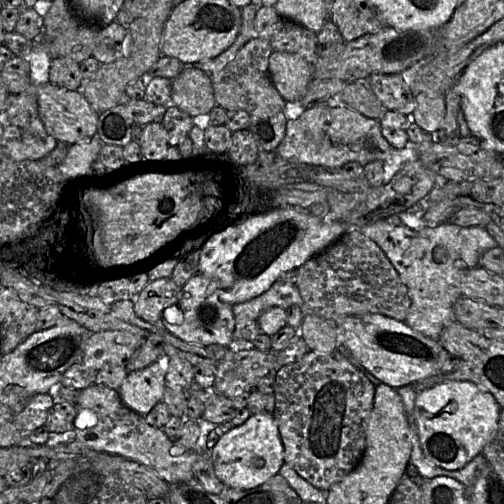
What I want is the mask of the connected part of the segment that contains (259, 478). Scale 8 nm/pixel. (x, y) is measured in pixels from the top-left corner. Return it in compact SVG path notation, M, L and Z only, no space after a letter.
M273 414L251 415L241 425L221 435L208 452L215 475L227 488L252 489L278 474L284 464L284 447Z

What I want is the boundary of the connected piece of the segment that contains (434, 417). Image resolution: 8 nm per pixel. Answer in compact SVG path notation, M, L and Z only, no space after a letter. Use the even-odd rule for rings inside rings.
M449 380L422 390L415 401L414 417L425 458L445 470L463 468L494 437L501 410L492 394L471 381Z

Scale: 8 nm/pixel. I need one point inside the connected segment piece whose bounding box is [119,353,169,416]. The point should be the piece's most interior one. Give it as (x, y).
(142, 390)

